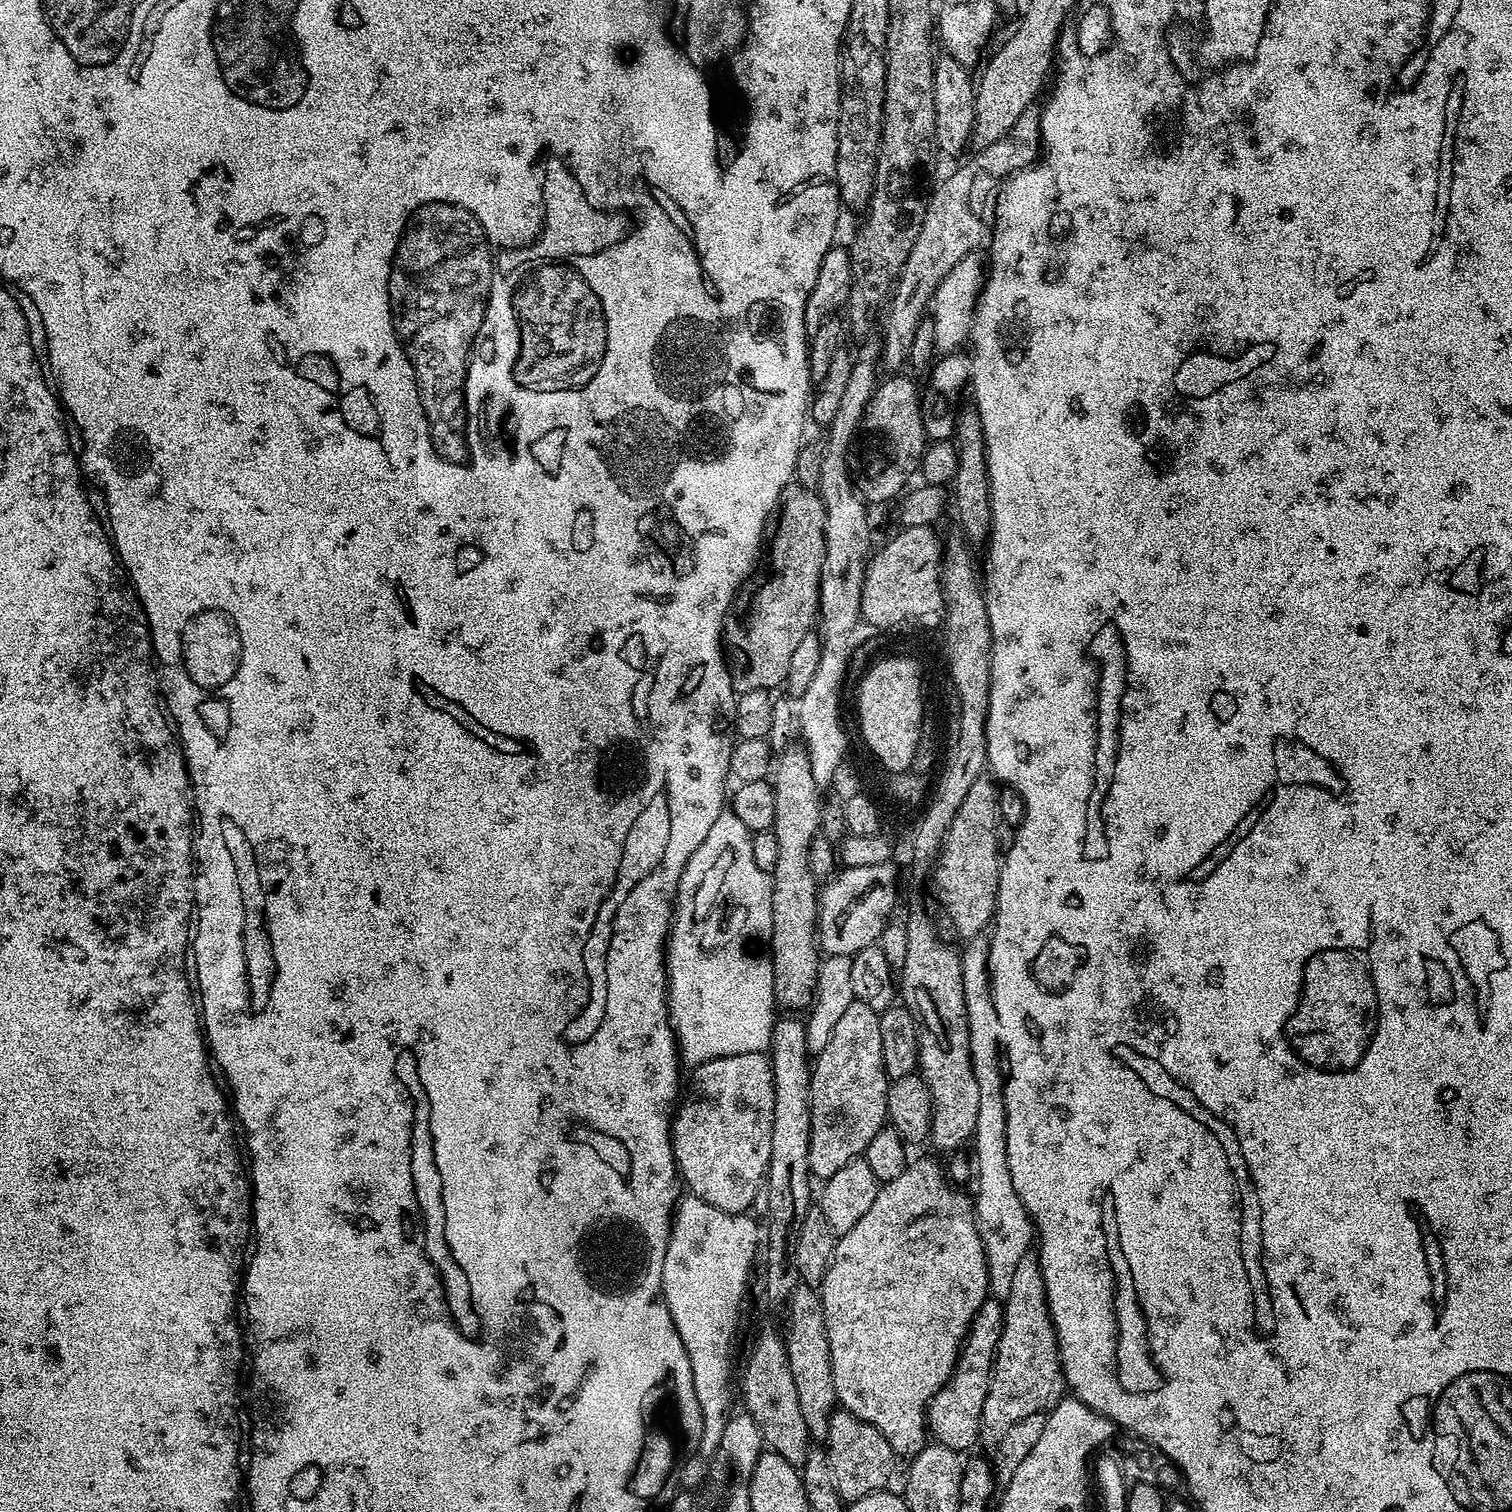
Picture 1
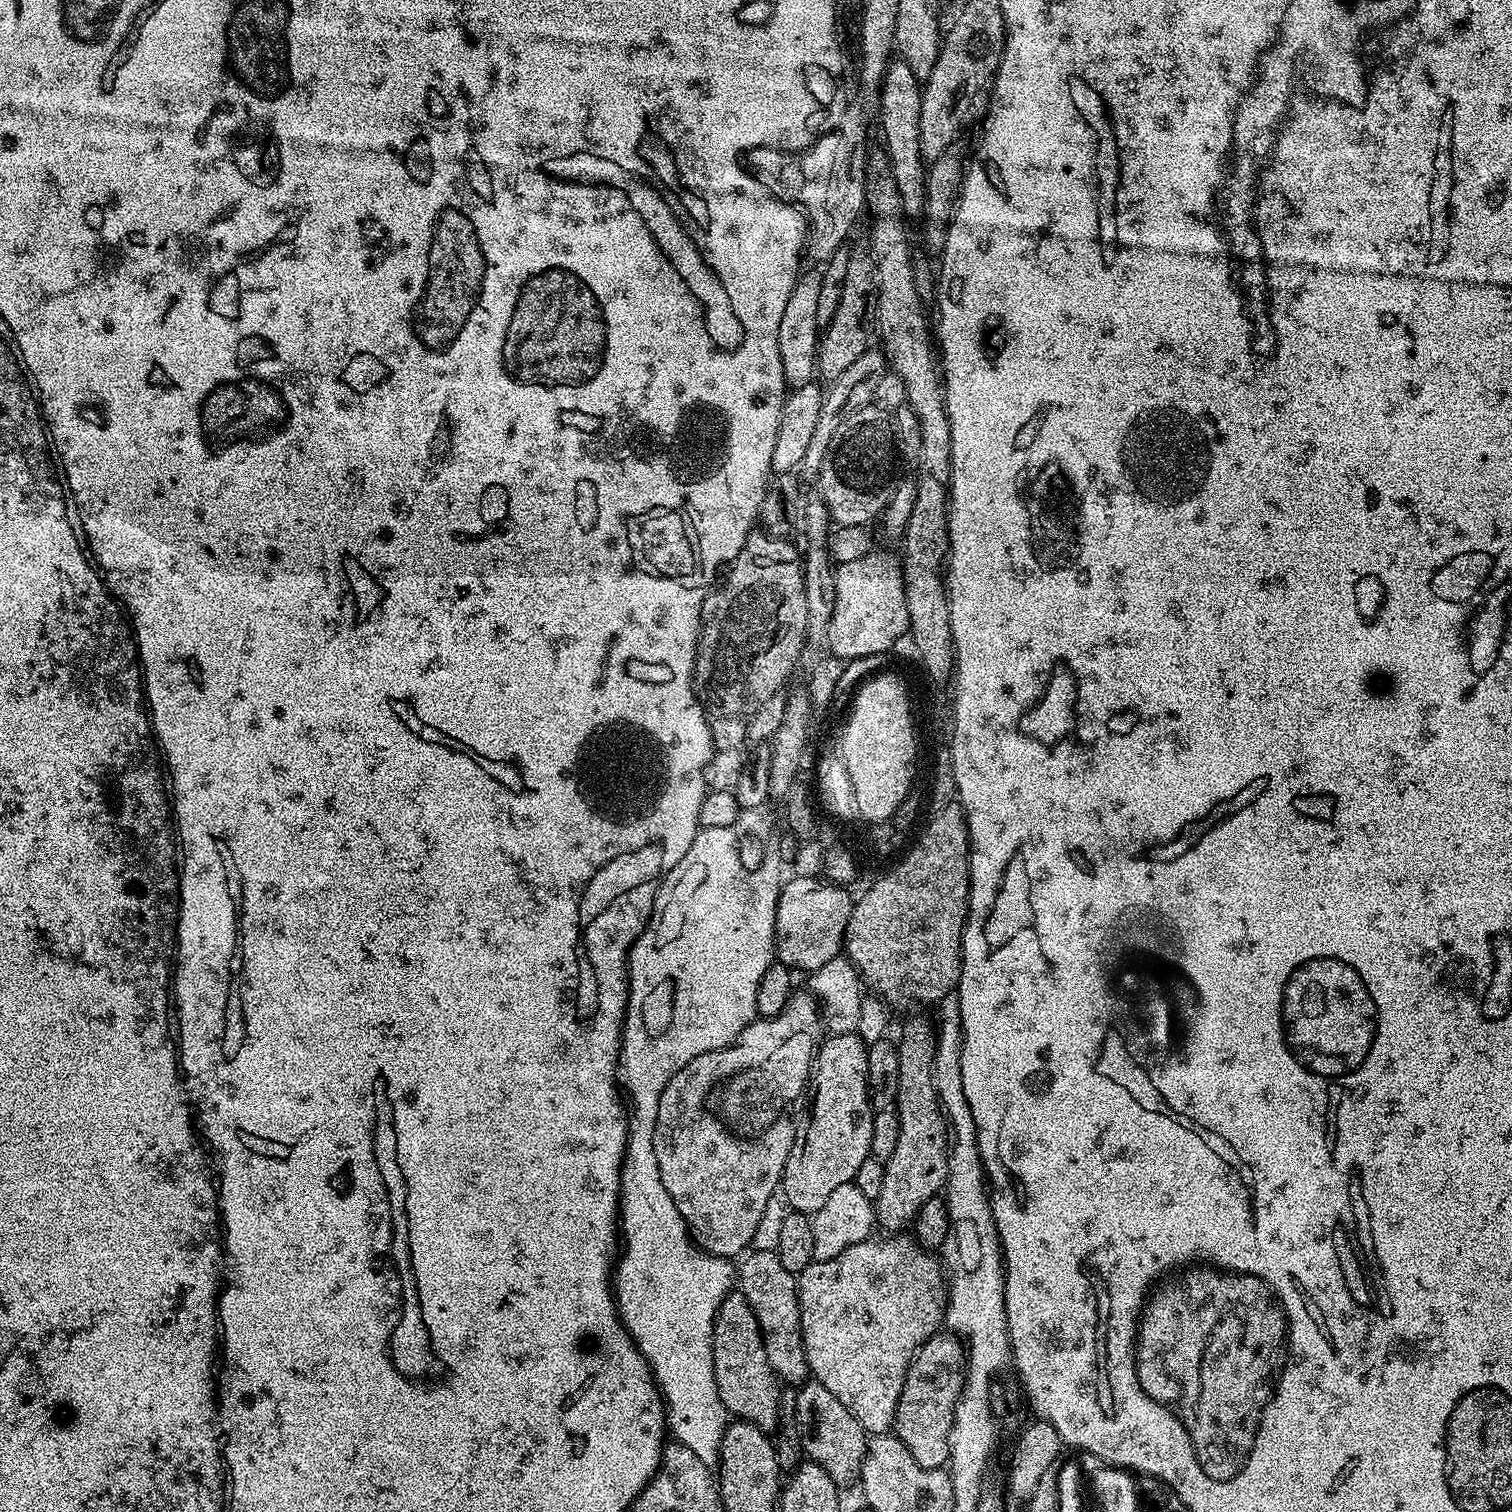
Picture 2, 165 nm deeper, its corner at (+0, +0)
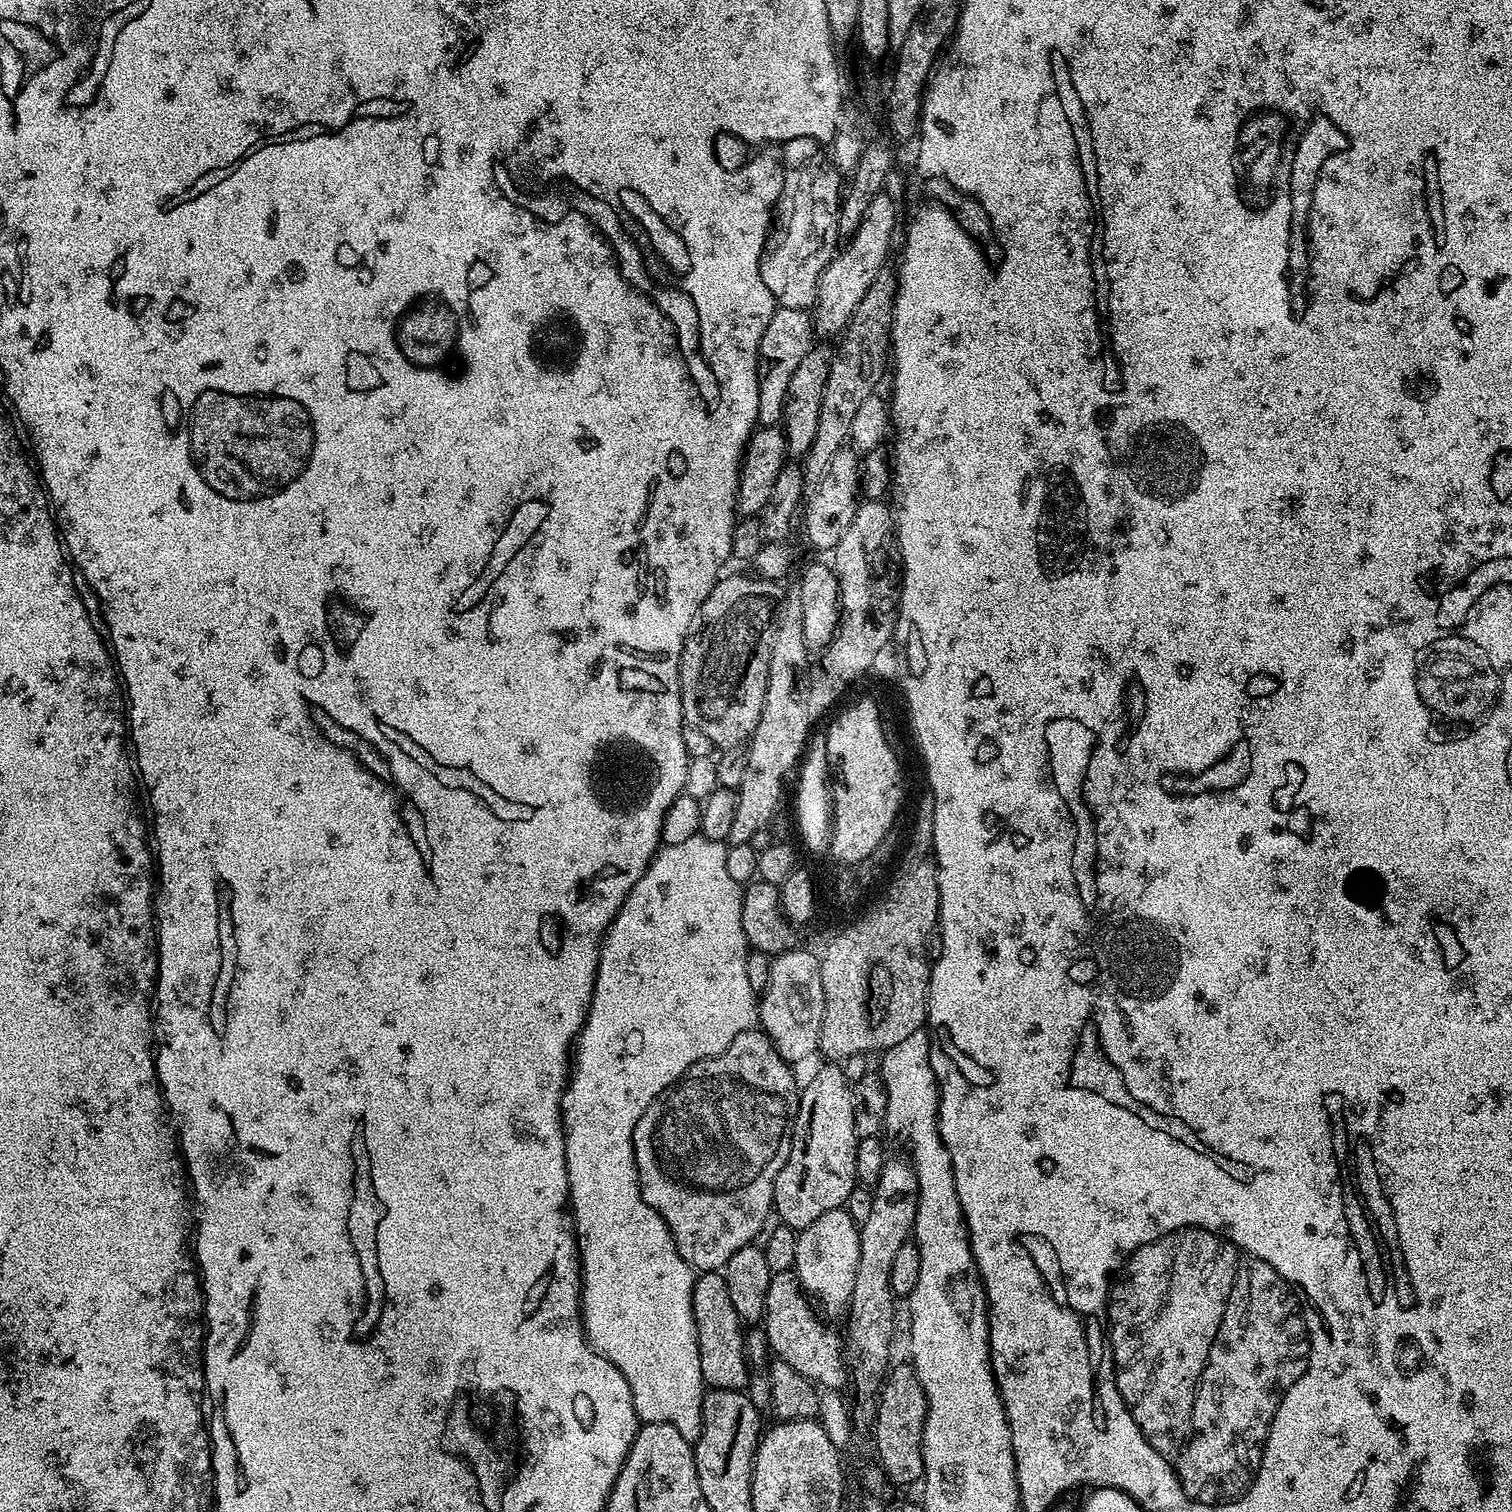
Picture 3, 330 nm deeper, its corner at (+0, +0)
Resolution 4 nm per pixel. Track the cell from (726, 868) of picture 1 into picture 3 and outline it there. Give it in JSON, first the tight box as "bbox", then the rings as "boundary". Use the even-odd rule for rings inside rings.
{"bbox":[562,834,758,1442],"boundary":[[[697,834],[686,838],[686,842],[669,844],[661,847],[652,858],[647,870],[638,878],[638,882],[630,890],[628,897],[622,902],[618,914],[612,919],[608,931],[604,933],[600,945],[600,962],[596,971],[596,989],[588,1007],[588,1017],[580,1028],[580,1034],[574,1041],[574,1067],[570,1072],[567,1089],[562,1105],[564,1121],[564,1157],[566,1158],[566,1174],[568,1175],[568,1198],[570,1211],[574,1221],[574,1231],[578,1237],[578,1255],[582,1269],[582,1291],[580,1293],[580,1314],[584,1333],[595,1352],[601,1352],[610,1363],[618,1366],[630,1382],[630,1390],[634,1394],[634,1410],[637,1421],[645,1424],[662,1422],[674,1426],[682,1438],[693,1442],[699,1440],[700,1431],[704,1429],[704,1394],[706,1385],[702,1378],[702,1362],[698,1354],[698,1334],[692,1309],[692,1291],[696,1285],[697,1273],[691,1264],[678,1254],[678,1246],[672,1237],[672,1230],[659,1214],[644,1201],[640,1193],[638,1166],[634,1156],[634,1130],[638,1126],[638,1118],[674,1081],[680,1080],[686,1070],[699,1060],[716,1056],[738,1034],[751,1032],[758,1024],[758,996],[750,990],[750,981],[746,979],[746,958],[750,945],[746,938],[746,930],[742,930],[742,898],[744,888],[738,881],[730,878],[726,868],[729,845],[723,840],[711,840]]]}

